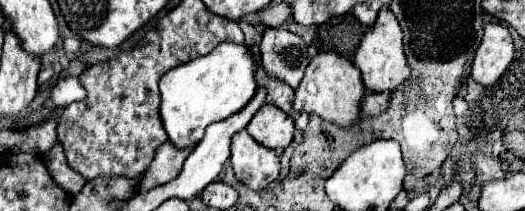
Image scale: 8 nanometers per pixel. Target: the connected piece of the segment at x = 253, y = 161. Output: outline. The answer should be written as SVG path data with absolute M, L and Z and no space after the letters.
M241 130L231 138L231 166L239 182L259 190L277 178L279 156L257 144L247 130Z

